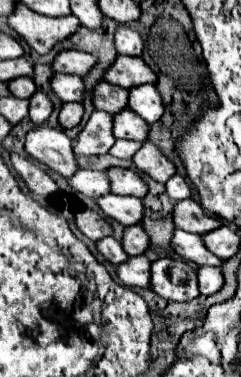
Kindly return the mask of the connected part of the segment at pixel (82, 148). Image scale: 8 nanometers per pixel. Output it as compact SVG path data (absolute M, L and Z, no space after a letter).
M94 110L78 140L74 142L74 154L108 154L114 142L116 138L112 134L112 114Z

